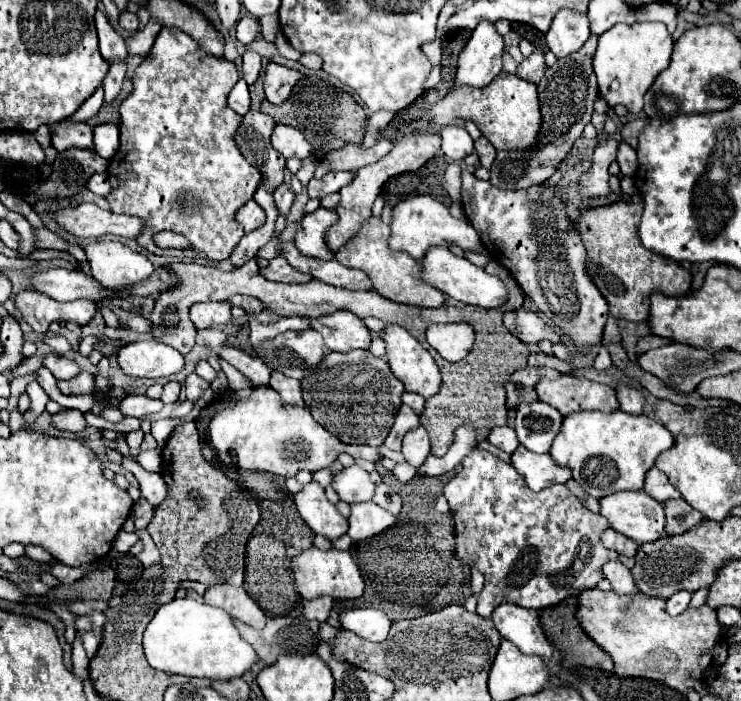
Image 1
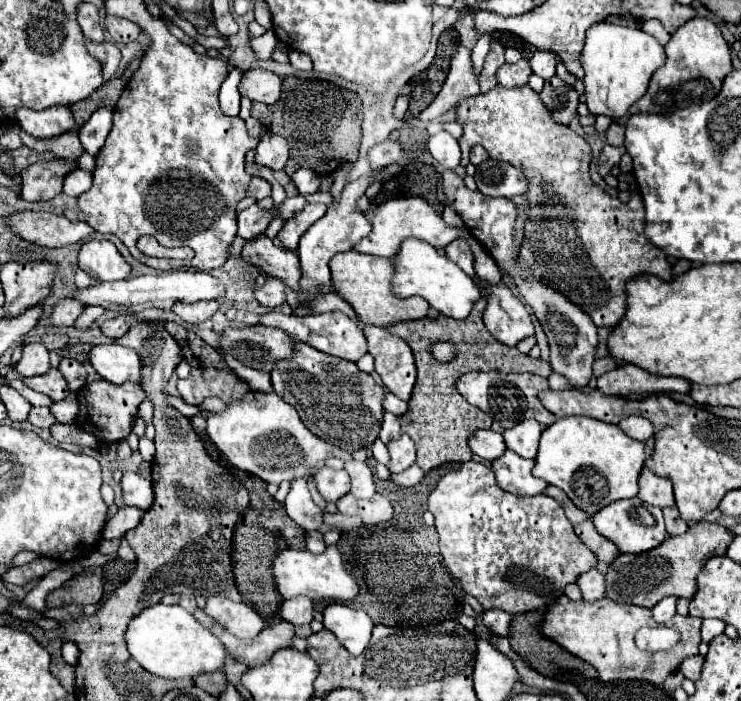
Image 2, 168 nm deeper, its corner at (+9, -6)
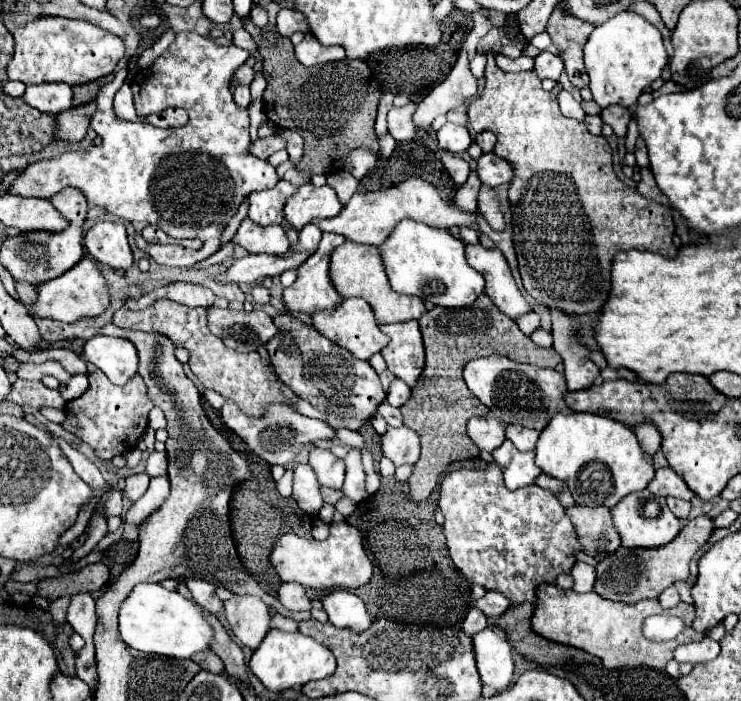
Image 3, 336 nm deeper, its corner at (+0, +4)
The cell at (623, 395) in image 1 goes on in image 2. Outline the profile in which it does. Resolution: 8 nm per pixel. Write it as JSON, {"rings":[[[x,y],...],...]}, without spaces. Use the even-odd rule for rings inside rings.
{"rings":[[[628,416],[628,418],[620,420],[618,426],[620,426],[626,434],[630,434],[632,438],[638,438],[640,442],[648,440],[648,438],[654,434],[654,426],[652,426],[646,418],[642,418],[642,416]]]}

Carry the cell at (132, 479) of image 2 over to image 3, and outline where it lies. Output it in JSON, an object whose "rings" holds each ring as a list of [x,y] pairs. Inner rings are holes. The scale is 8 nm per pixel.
{"rings":[[[133,474],[133,476],[129,476],[125,482],[125,488],[123,488],[123,494],[131,500],[131,502],[135,502],[135,500],[139,500],[143,494],[145,494],[145,490],[147,490],[147,486],[149,486],[149,476],[147,474]]]}

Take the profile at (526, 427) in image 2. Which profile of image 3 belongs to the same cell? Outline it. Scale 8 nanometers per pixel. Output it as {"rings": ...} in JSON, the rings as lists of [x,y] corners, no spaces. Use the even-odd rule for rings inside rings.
{"rings":[[[511,424],[511,426],[507,426],[505,436],[515,444],[517,450],[529,452],[529,450],[535,450],[535,444],[539,440],[539,430],[529,430],[519,424]]]}

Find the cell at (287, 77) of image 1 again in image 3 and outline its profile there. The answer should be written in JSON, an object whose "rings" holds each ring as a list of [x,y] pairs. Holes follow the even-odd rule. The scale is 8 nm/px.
{"rings":[[[243,64],[243,66],[239,66],[237,70],[235,70],[235,74],[233,74],[233,84],[235,84],[235,80],[237,80],[237,84],[251,84],[251,80],[255,78],[255,72],[253,72],[253,68],[251,66],[247,66],[247,64]]]}

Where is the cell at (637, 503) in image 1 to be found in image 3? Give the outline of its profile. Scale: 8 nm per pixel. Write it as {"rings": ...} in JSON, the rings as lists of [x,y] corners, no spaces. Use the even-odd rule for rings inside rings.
{"rings":[[[639,490],[625,496],[617,506],[611,508],[611,514],[613,524],[621,536],[621,546],[625,548],[659,548],[671,542],[685,524],[667,508],[665,498],[653,496],[649,490]]]}

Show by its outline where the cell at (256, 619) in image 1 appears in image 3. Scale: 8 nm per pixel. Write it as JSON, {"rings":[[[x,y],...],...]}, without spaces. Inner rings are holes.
{"rings":[[[233,596],[225,604],[225,616],[231,632],[251,650],[257,650],[269,632],[269,608],[255,596]]]}

